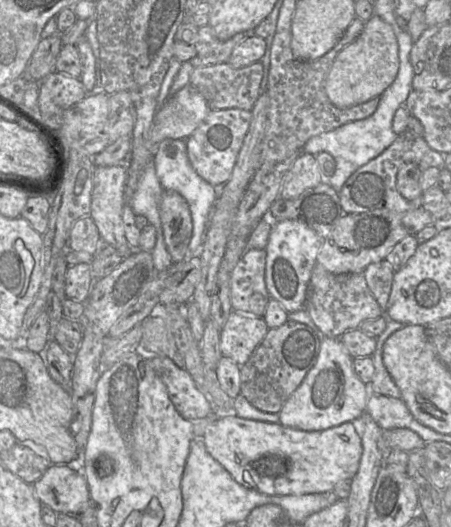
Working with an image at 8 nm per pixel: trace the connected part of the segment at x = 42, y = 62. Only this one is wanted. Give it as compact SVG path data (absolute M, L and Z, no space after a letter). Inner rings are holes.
M59 33L41 39L27 67L31 79L40 82L47 75L56 72L56 61L62 45Z

